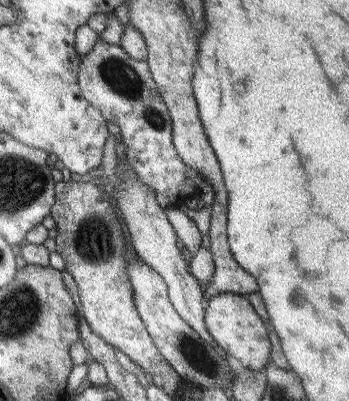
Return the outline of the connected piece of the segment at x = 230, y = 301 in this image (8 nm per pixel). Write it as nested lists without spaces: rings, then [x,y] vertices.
[[[209,293],[203,322],[206,331],[217,343],[217,347],[225,352],[225,355],[238,359],[244,367],[252,370],[262,371],[269,364],[271,345],[267,338],[266,329],[250,306],[246,296],[232,293]]]

